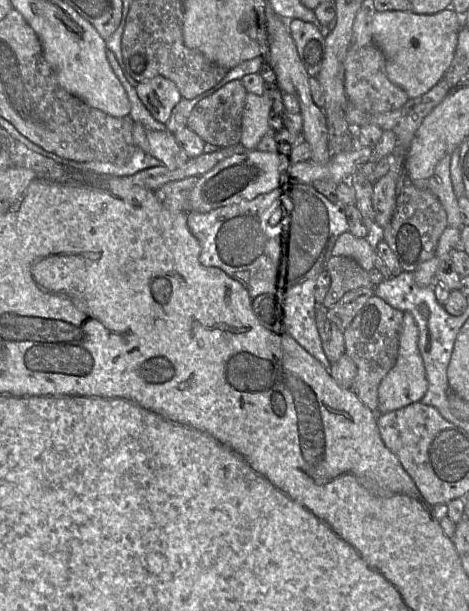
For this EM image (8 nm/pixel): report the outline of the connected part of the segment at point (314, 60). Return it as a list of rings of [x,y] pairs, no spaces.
[[[299,19],[290,21],[290,32],[308,74],[317,77],[325,54],[325,38],[316,25]]]

